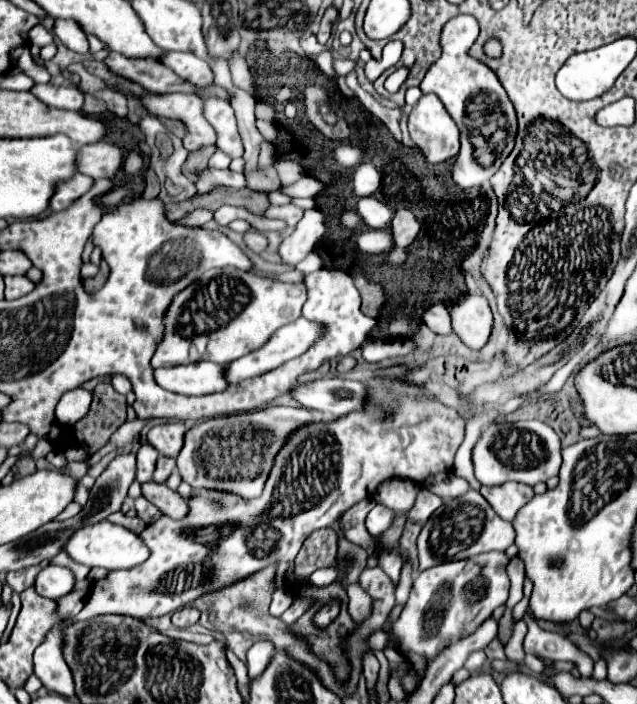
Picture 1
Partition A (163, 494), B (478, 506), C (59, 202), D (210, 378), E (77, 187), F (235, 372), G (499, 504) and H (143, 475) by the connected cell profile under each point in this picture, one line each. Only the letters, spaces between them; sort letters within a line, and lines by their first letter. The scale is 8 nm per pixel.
A
B
C E
D
F
G
H

